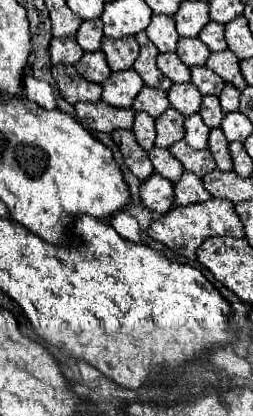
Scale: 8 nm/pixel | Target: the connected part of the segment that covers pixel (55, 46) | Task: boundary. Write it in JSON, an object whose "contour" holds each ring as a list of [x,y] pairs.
{"contour":[[[74,36],[54,38],[50,42],[50,58],[52,64],[76,64],[82,58],[84,50],[78,46]]]}

